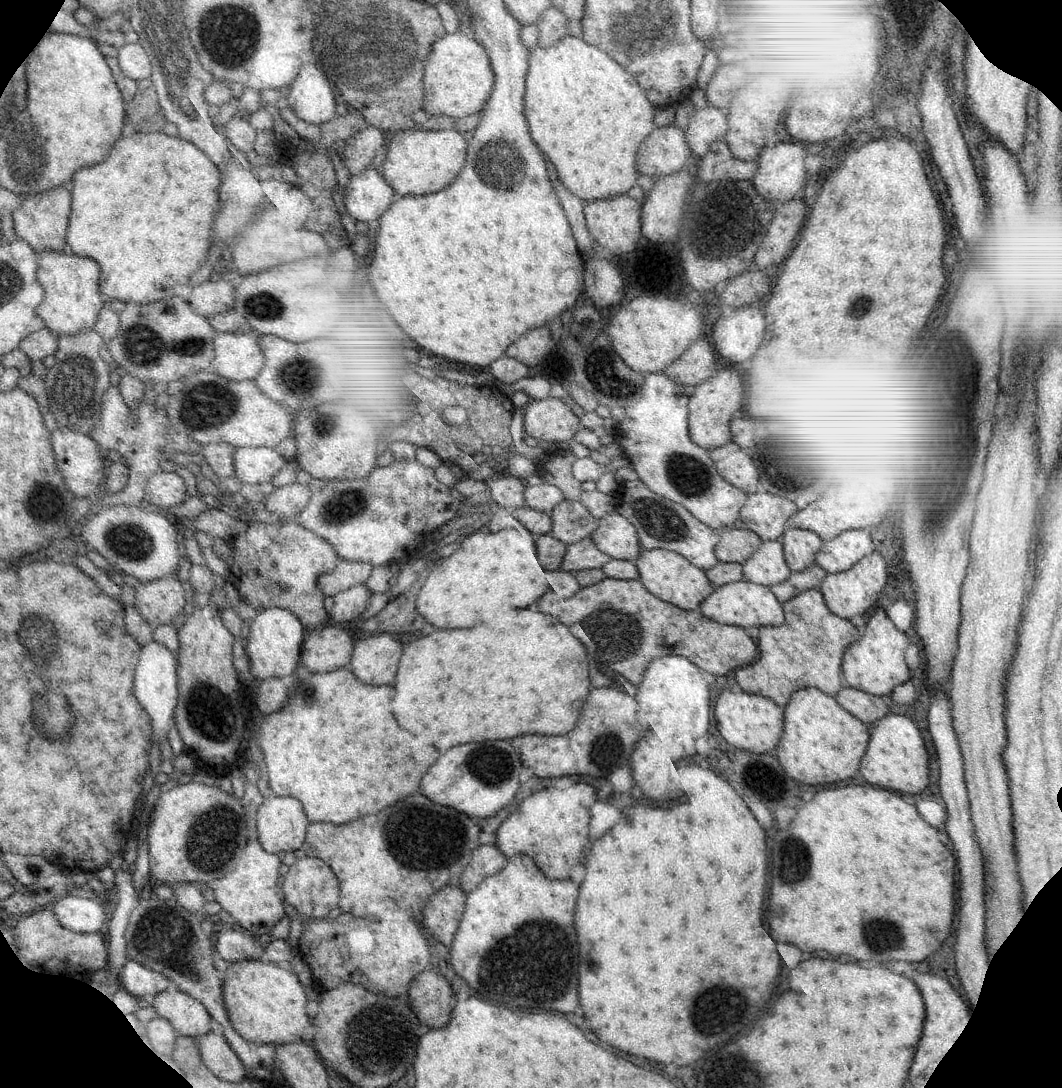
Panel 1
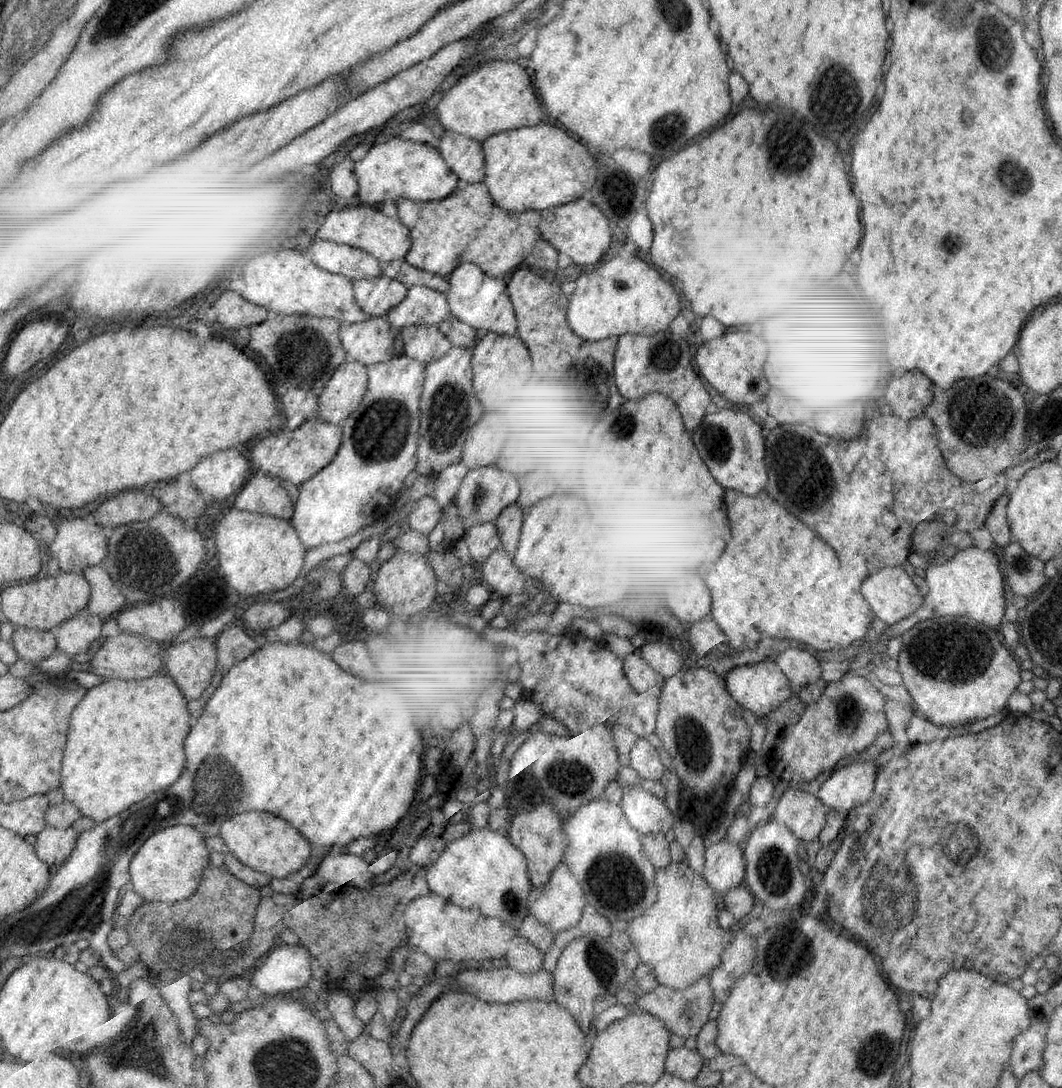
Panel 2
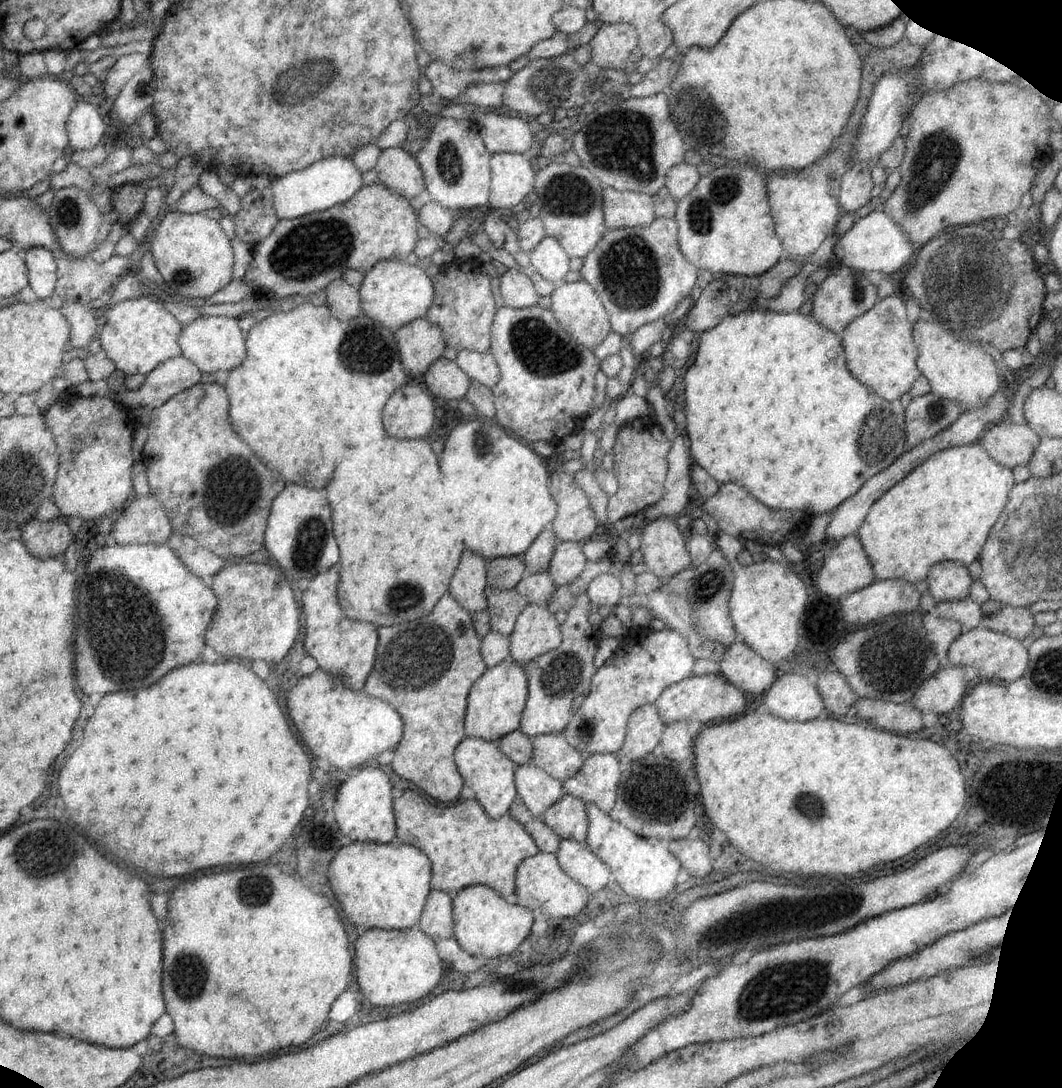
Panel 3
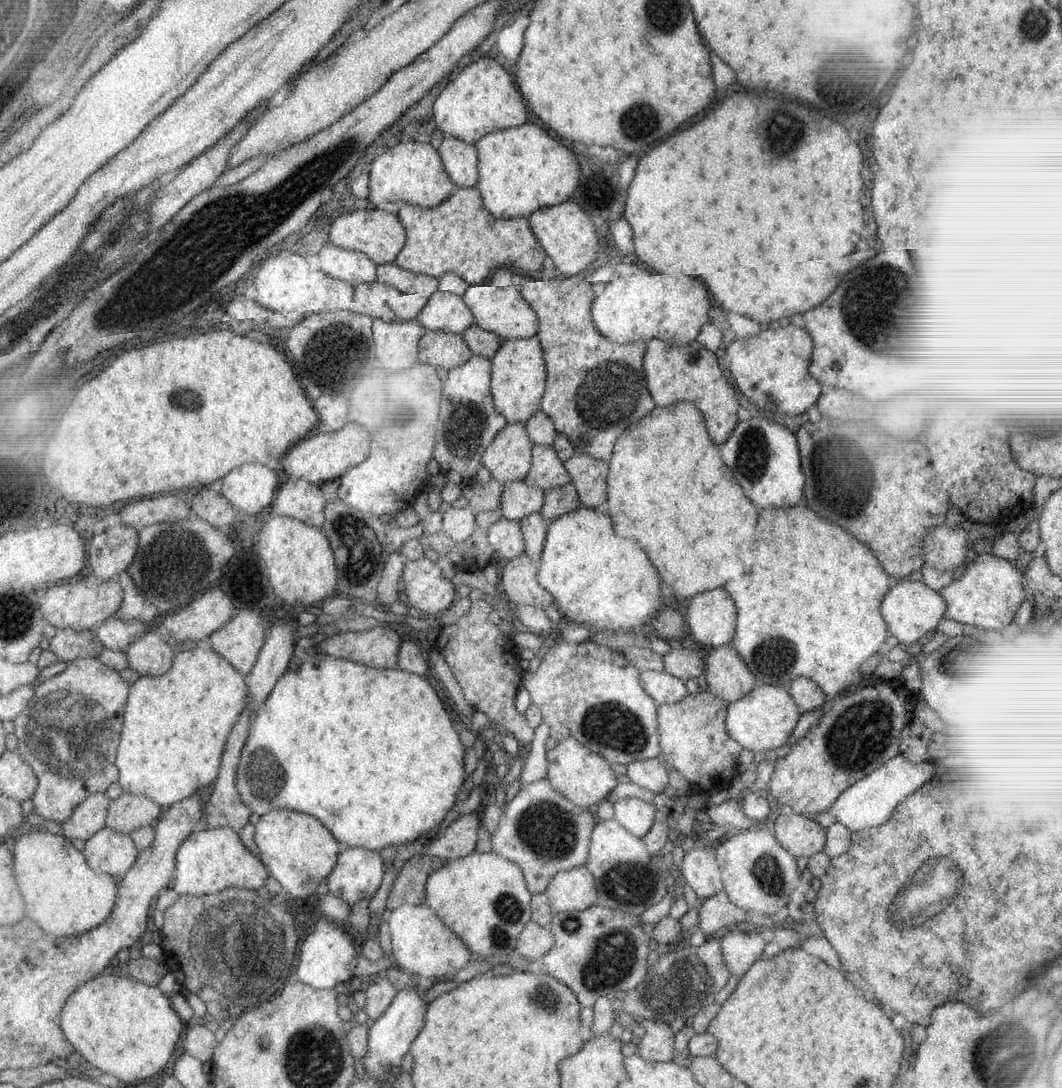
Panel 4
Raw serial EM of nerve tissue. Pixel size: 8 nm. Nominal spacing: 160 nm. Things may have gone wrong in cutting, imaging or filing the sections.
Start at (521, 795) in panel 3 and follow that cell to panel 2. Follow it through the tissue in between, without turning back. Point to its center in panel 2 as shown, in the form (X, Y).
(425, 308)

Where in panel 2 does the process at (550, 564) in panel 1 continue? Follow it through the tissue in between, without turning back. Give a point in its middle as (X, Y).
(538, 484)

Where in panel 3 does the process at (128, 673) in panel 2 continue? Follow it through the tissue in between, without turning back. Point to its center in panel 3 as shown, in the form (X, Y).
(948, 581)

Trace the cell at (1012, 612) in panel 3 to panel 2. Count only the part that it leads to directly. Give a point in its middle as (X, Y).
(33, 645)

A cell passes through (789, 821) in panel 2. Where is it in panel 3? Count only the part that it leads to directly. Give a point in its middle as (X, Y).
(398, 169)

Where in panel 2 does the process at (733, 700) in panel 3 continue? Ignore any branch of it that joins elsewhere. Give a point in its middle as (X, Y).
(296, 455)

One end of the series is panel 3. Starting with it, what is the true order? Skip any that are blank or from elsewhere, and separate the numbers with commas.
3, 4, 1, 2

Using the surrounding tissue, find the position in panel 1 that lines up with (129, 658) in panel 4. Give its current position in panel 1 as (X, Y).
(673, 120)

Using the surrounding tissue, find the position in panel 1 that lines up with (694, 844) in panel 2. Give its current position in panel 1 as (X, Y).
(199, 482)

